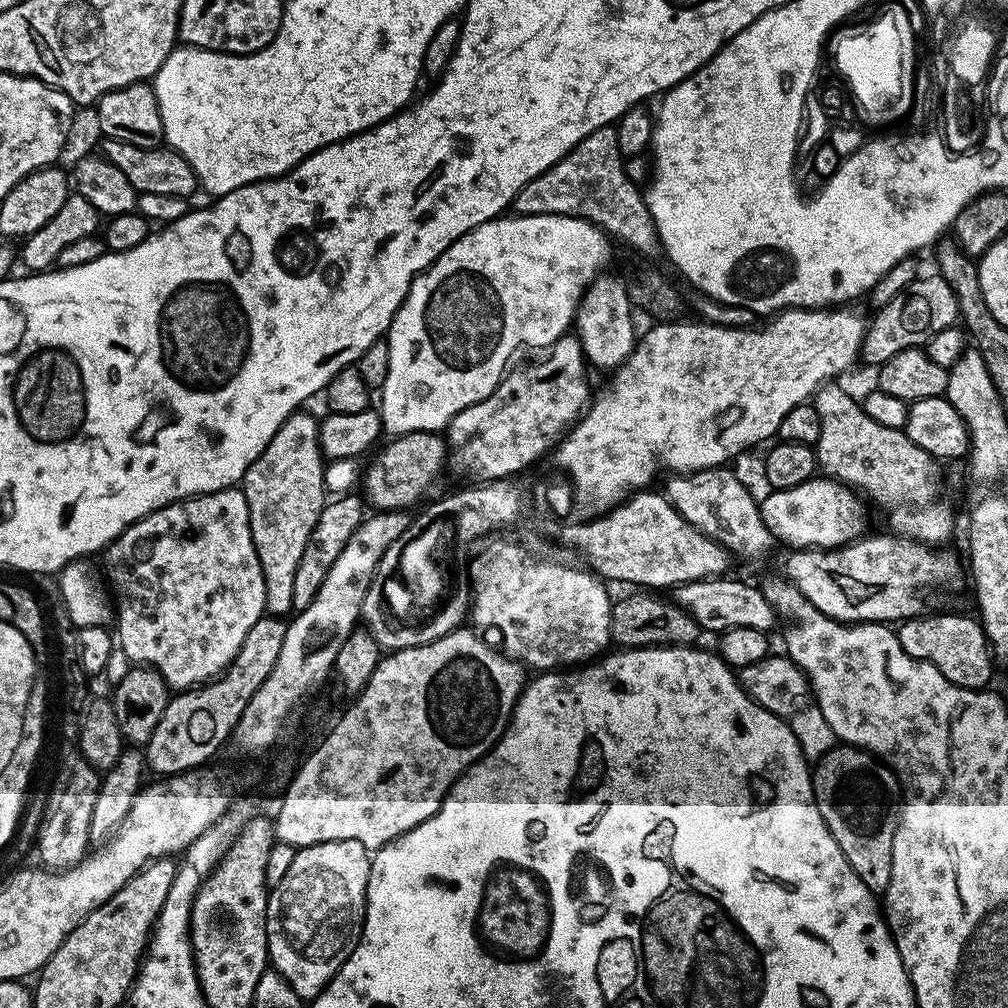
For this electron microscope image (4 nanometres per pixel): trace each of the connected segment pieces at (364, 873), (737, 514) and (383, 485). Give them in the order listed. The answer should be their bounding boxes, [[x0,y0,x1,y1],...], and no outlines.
[[266,840,370,998],[664,468,774,560],[362,432,450,510]]

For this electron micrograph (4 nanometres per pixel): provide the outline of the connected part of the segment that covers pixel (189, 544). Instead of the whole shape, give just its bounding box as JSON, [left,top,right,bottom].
[102,487,266,690]

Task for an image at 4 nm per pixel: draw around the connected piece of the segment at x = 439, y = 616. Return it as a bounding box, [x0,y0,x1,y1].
[361,543,470,652]

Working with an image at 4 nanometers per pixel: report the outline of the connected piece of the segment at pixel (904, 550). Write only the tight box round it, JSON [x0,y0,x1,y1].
[783,534,965,622]

